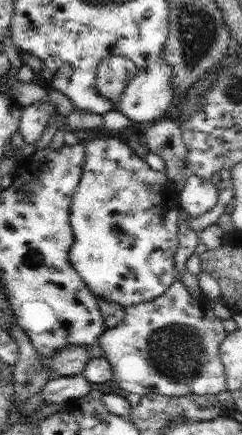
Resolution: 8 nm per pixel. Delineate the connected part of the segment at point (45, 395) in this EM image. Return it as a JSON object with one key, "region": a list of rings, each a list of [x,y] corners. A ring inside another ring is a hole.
{"region":[[[82,373],[75,376],[52,376],[41,389],[40,408],[50,404],[68,402],[72,398],[84,397],[92,390],[90,380]]]}

